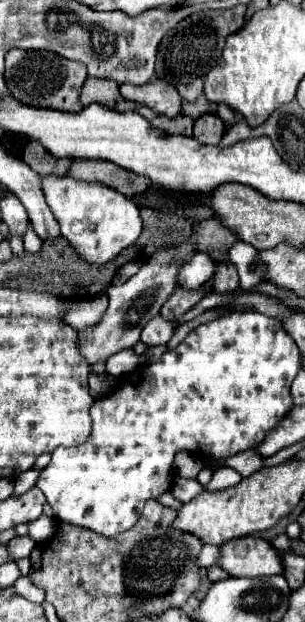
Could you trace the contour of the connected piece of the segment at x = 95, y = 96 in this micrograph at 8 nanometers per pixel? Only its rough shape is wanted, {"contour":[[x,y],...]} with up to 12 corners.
{"contour":[[88,77],[82,105],[100,103],[114,111],[134,111],[116,81]]}

